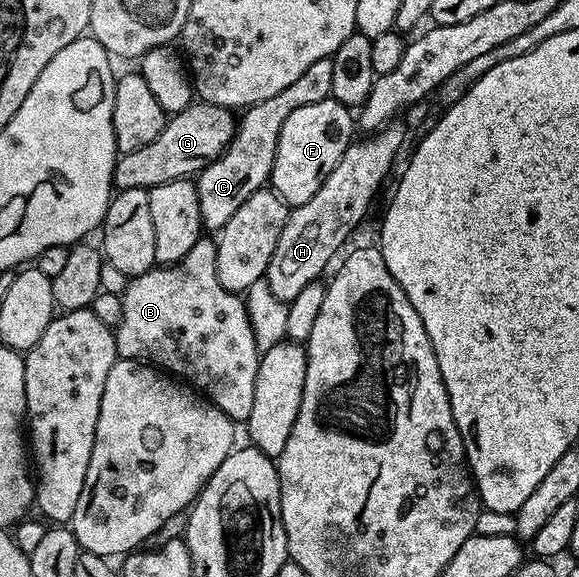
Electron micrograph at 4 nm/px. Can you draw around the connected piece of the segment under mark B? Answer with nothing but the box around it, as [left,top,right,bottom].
[114,236,261,424]

